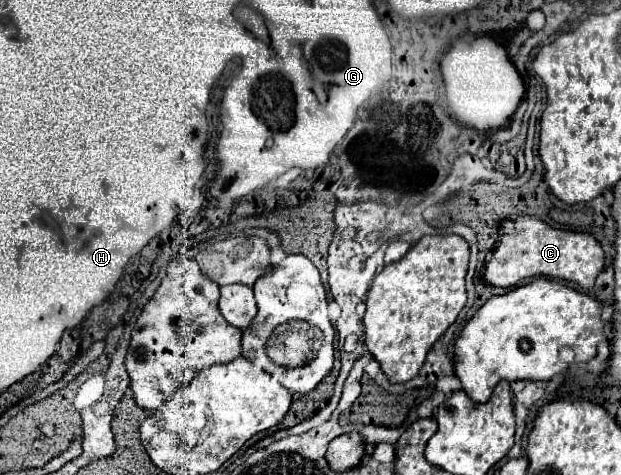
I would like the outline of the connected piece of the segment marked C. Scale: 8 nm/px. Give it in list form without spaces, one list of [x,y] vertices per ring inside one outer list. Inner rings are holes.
[[[522,215],[514,221],[514,233],[502,235],[496,249],[492,251],[492,257],[486,263],[486,281],[494,287],[516,287],[522,279],[544,275],[544,277],[560,277],[566,281],[574,281],[580,287],[590,289],[594,285],[596,275],[602,271],[602,267],[604,267],[604,251],[600,241],[592,233],[554,229],[534,215]]]

